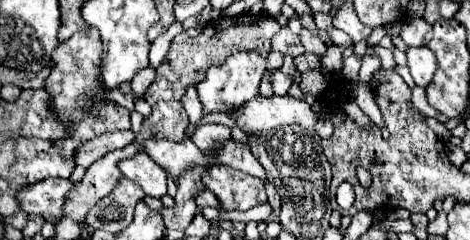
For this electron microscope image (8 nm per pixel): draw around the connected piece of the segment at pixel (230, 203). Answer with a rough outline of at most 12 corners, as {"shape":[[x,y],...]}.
{"shape":[[230,166],[202,172],[222,210],[266,202],[264,182]]}

